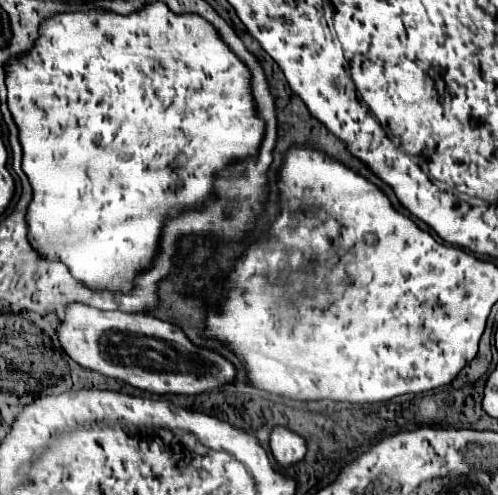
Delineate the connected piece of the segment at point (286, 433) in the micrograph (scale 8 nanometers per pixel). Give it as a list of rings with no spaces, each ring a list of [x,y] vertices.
[[[282,425],[274,427],[270,435],[270,447],[272,447],[274,459],[282,467],[288,467],[290,463],[300,461],[306,455],[306,439]]]

